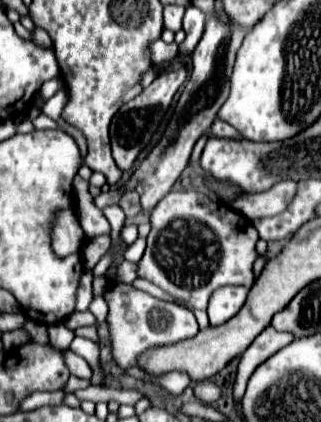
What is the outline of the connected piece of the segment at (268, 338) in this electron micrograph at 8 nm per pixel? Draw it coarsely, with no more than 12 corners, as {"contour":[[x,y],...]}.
{"contour":[[271,325],[241,355],[233,383],[239,405],[251,373],[273,353],[289,345],[291,333]]}

